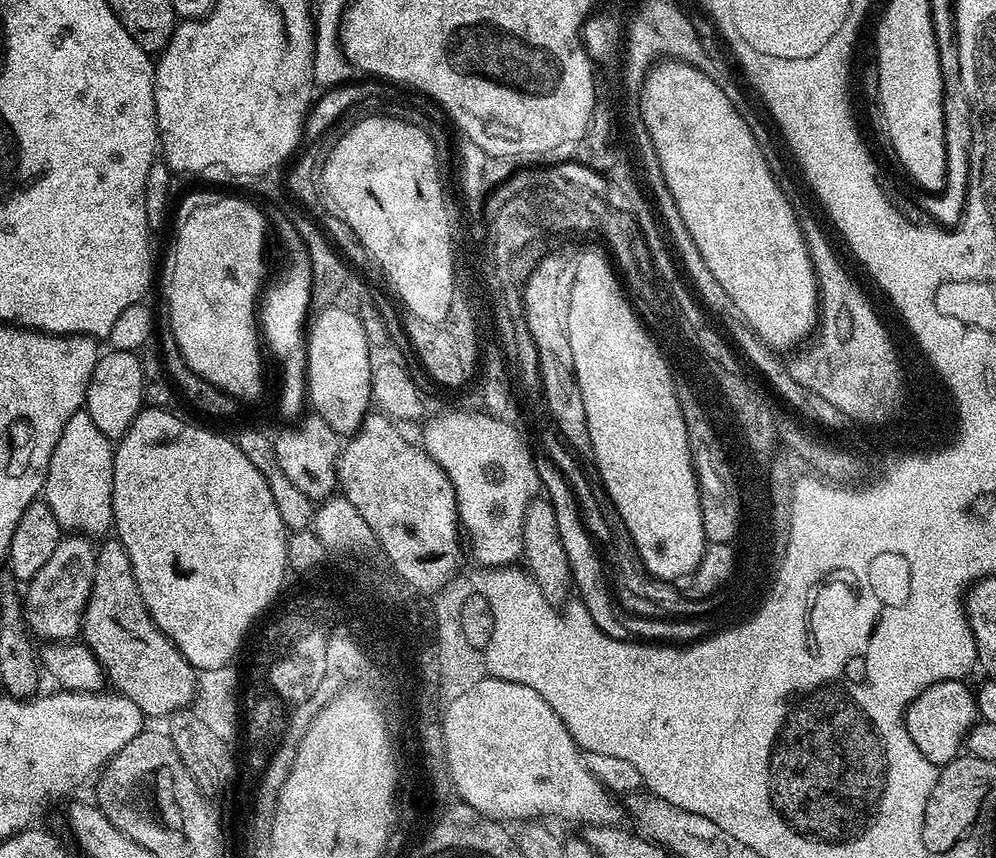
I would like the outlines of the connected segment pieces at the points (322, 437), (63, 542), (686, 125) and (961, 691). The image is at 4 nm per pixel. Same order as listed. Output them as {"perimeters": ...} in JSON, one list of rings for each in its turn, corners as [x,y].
{"perimeters":[[[[308,414],[295,426],[284,426],[280,433],[275,433],[276,457],[278,466],[286,473],[286,478],[306,494],[313,502],[323,502],[337,491],[336,464],[340,461],[341,437],[334,429],[326,426],[321,416]]],[[[68,534],[65,535],[58,542],[58,546],[54,550],[54,554],[50,554],[50,562],[46,562],[46,566],[42,566],[42,570],[38,570],[38,574],[34,574],[34,578],[27,581],[26,588],[28,588],[28,593],[22,598],[23,610],[26,613],[27,626],[35,635],[41,636],[41,641],[44,642],[72,642],[81,635],[84,626],[84,611],[88,608],[88,599],[90,598],[90,590],[94,586],[94,574],[96,573],[96,554],[97,549],[92,548],[93,541],[89,537],[83,534]]],[[[671,58],[661,59],[649,67],[638,95],[638,101],[640,101],[641,112],[639,115],[642,117],[649,138],[652,139],[665,184],[669,188],[670,194],[673,195],[674,202],[677,203],[682,222],[686,224],[686,230],[689,231],[690,238],[694,240],[702,258],[705,259],[706,266],[710,268],[714,278],[718,278],[719,285],[729,295],[733,309],[737,313],[740,311],[741,318],[739,319],[752,329],[756,339],[764,346],[769,344],[772,348],[788,348],[795,340],[805,339],[804,341],[807,341],[817,327],[820,303],[820,289],[816,287],[816,271],[812,269],[812,255],[808,252],[804,241],[803,230],[800,229],[794,204],[788,201],[787,194],[780,189],[780,184],[776,181],[776,176],[772,173],[772,168],[768,165],[768,160],[764,157],[759,142],[756,141],[757,133],[744,121],[744,113],[736,109],[736,104],[730,102],[730,98],[726,98],[724,89],[719,88],[715,81],[707,77],[702,70]]],[[[943,680],[931,684],[914,702],[904,709],[904,725],[918,750],[931,764],[943,766],[961,755],[965,747],[968,731],[978,723],[976,694],[967,688],[964,680]]]]}

